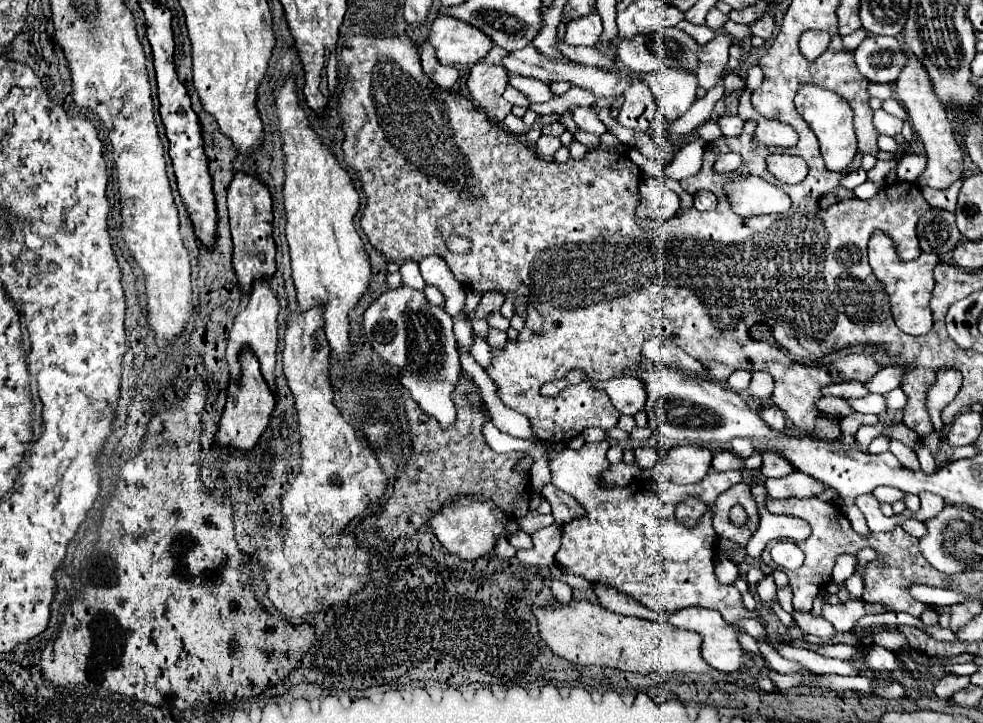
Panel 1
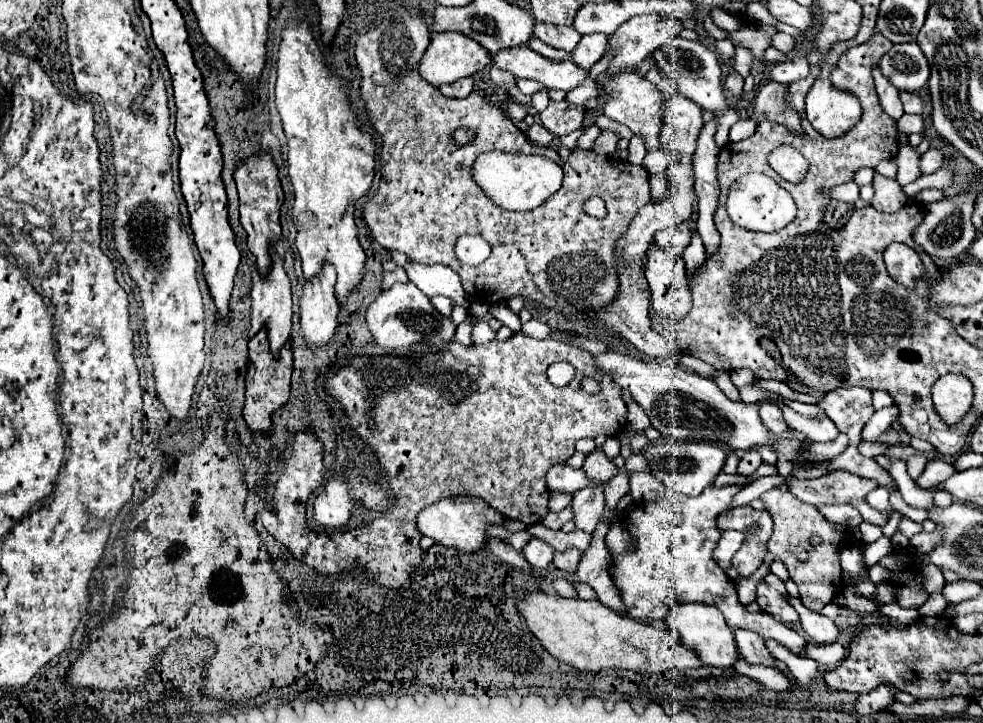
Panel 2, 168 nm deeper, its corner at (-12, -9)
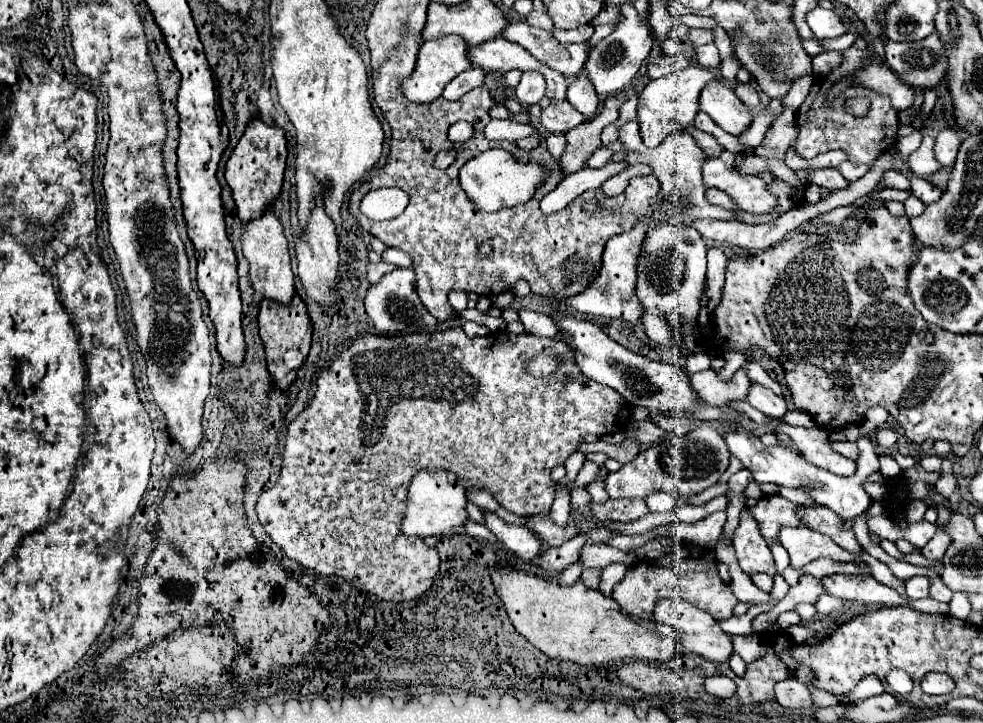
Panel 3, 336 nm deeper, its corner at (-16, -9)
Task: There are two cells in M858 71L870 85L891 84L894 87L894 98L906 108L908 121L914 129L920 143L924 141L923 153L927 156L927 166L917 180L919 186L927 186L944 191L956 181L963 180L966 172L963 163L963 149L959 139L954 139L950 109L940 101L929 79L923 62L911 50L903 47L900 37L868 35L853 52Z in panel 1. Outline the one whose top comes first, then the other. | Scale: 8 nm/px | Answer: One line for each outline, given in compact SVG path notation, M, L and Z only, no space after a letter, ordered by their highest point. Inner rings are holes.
M868 35L853 54L858 71L870 85L894 85L905 65L900 37Z
M903 47L905 65L901 70L898 80L894 82L894 98L906 108L908 121L914 129L920 143L924 141L923 153L927 156L927 166L917 180L919 186L927 186L936 190L944 191L956 181L963 180L966 172L963 163L963 149L960 147L959 139L954 139L952 123L954 119L950 115L950 109L946 108L940 101L938 95L929 79L928 71L925 70L923 62L914 55L911 50Z

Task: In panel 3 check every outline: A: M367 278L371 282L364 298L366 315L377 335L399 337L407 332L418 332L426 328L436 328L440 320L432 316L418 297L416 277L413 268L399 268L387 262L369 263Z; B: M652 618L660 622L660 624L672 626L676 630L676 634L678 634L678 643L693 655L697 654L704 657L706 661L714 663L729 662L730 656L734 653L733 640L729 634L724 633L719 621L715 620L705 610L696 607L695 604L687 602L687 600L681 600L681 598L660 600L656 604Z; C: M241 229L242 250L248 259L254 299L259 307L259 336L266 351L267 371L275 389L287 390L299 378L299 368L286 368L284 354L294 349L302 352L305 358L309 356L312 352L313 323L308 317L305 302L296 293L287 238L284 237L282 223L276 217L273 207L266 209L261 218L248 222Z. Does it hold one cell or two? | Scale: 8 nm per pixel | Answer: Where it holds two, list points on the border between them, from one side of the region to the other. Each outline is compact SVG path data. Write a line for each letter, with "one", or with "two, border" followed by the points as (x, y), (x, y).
A: two, border (397, 267), (385, 273), (371, 285)
B: one
C: two, border (295, 292), (288, 306), (266, 298), (257, 305)

